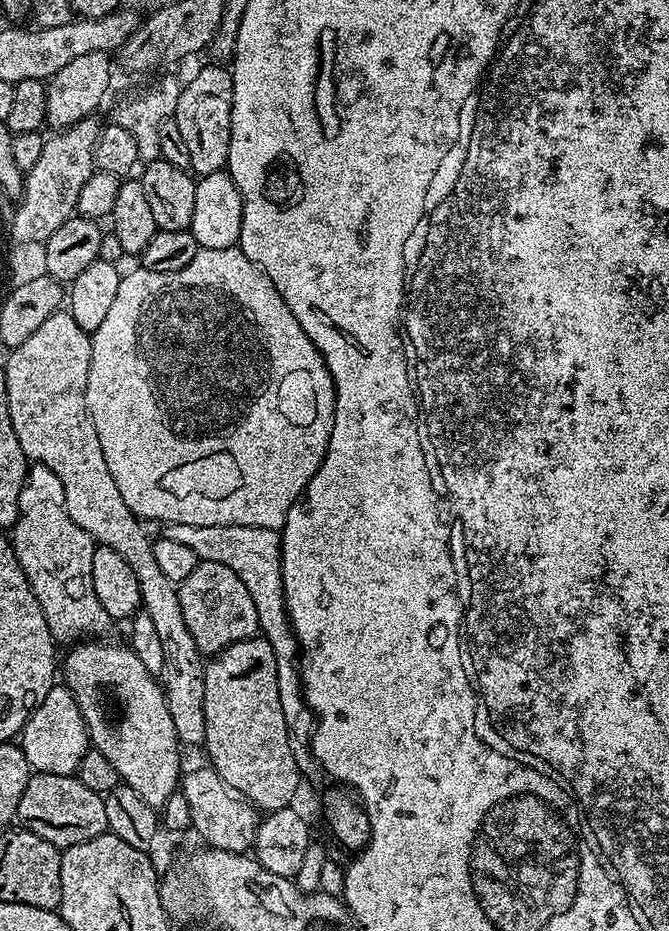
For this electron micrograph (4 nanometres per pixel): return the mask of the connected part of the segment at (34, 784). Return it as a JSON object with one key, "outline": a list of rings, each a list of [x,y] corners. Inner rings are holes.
{"outline":[[[45,772],[29,775],[26,790],[22,790],[22,802],[18,802],[16,820],[38,834],[38,838],[46,838],[46,842],[61,850],[78,846],[78,842],[86,842],[90,838],[98,838],[108,831],[103,795],[90,790],[90,786],[82,786],[75,775]]]}

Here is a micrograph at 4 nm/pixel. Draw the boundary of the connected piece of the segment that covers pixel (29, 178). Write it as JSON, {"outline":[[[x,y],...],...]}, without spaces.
{"outline":[[[96,118],[80,120],[69,128],[49,135],[42,146],[38,163],[23,177],[23,192],[11,213],[13,241],[45,243],[62,226],[62,222],[77,215],[78,194],[90,182],[96,167],[96,143],[100,137],[101,121]]]}

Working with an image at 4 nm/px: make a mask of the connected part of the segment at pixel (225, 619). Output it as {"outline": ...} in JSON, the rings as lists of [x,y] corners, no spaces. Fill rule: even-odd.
{"outline":[[[201,560],[194,566],[190,578],[180,583],[178,591],[182,618],[186,618],[186,630],[190,630],[198,650],[205,657],[211,658],[239,640],[253,639],[260,632],[254,598],[250,598],[250,590],[246,590],[242,578],[238,578],[230,566],[222,566],[222,562]]]}

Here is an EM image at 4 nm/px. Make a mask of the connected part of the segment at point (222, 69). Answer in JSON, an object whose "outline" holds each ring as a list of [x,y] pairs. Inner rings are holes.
{"outline":[[[211,62],[200,68],[181,87],[175,119],[190,150],[190,169],[197,177],[221,171],[230,154],[230,118],[232,117],[231,71],[223,63]]]}

